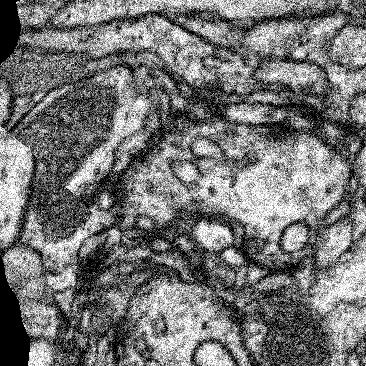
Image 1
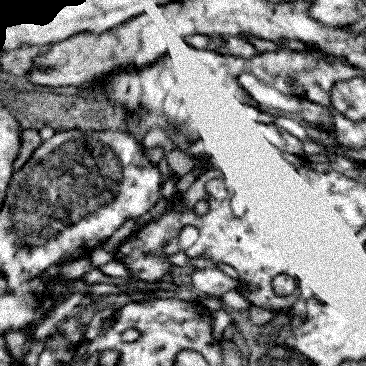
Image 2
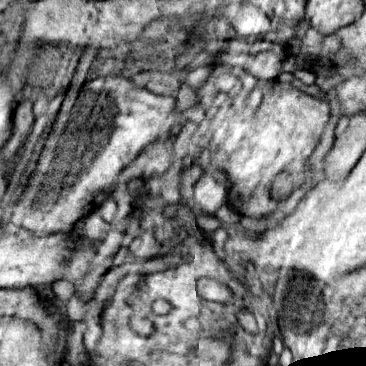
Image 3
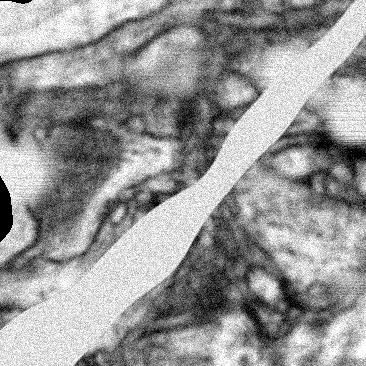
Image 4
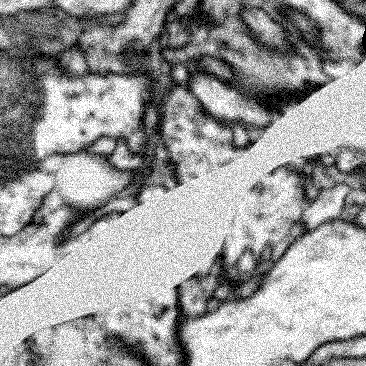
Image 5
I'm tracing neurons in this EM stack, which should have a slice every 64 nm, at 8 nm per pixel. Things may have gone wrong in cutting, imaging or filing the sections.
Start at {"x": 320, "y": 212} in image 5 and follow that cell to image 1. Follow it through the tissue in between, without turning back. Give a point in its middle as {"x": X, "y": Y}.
{"x": 335, "y": 241}

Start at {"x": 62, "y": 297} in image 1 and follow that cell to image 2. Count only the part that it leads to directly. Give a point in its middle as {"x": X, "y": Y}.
{"x": 14, "y": 341}

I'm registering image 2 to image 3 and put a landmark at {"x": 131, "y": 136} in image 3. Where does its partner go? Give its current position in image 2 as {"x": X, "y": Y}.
{"x": 133, "y": 205}

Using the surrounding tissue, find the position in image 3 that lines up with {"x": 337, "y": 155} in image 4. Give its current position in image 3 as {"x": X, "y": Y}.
{"x": 302, "y": 64}

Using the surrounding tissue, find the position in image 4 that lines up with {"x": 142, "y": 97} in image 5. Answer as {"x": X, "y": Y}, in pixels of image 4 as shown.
{"x": 193, "y": 152}

